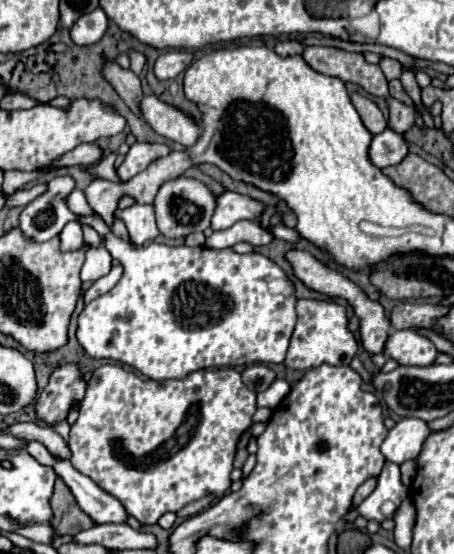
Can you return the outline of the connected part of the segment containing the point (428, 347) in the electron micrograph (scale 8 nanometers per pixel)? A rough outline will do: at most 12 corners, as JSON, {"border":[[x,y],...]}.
{"border":[[394,330],[384,354],[402,366],[430,366],[436,346],[414,330]]}

